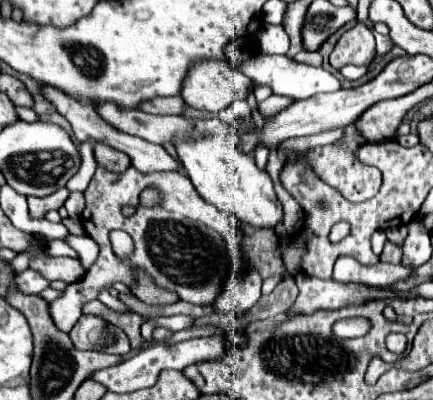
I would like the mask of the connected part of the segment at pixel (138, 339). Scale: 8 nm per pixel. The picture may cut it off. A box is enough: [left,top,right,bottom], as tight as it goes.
[84,300,144,350]

